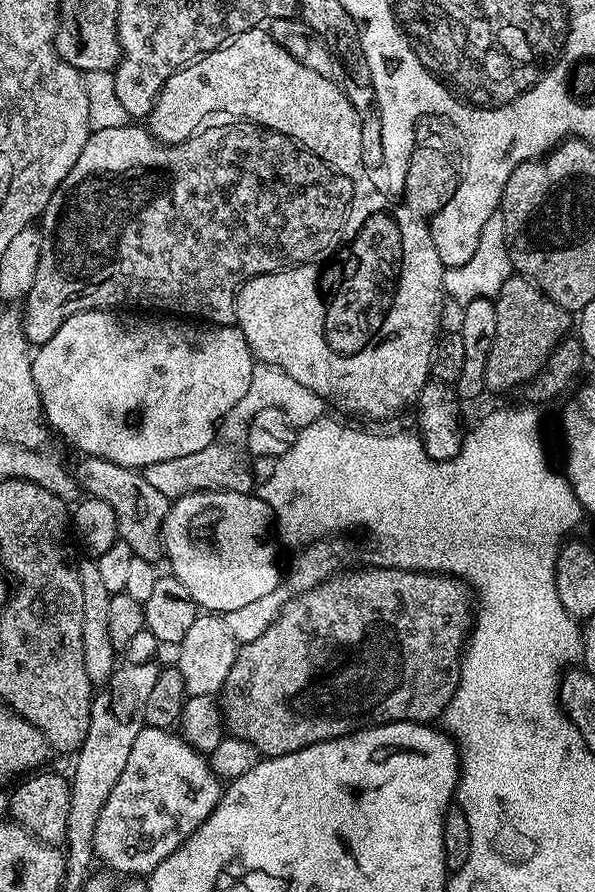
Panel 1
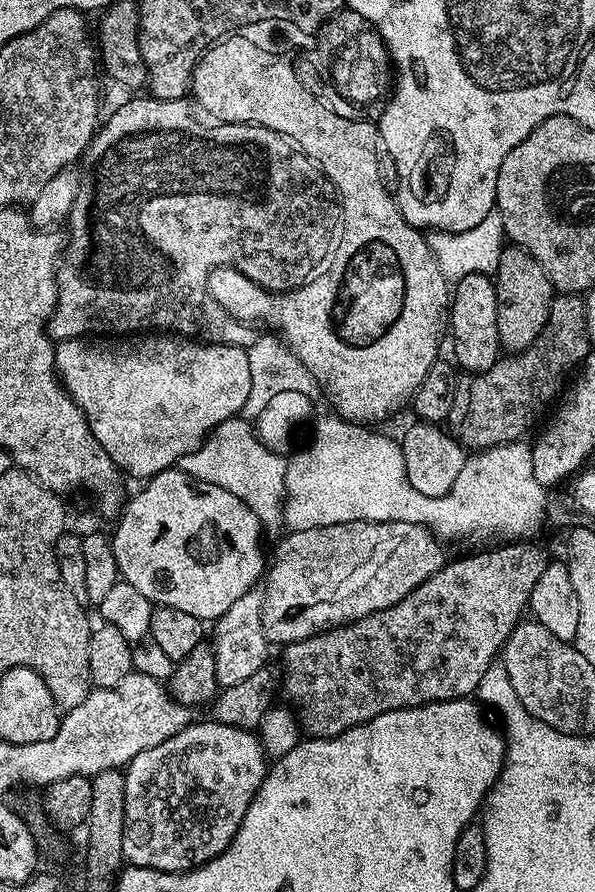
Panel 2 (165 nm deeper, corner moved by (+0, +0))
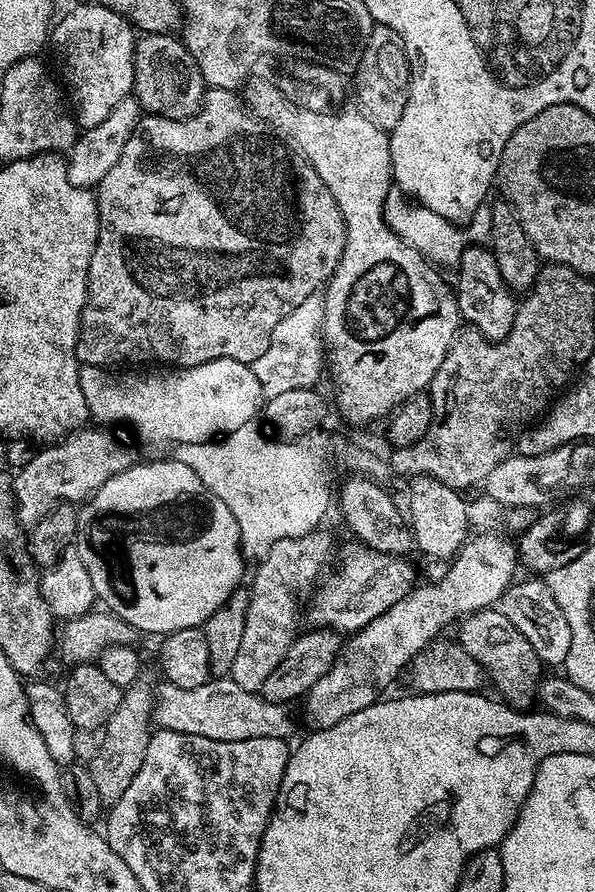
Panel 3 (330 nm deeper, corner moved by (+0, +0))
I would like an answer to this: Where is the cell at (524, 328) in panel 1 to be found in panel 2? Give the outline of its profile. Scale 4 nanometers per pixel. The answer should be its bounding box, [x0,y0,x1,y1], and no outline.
[494,246,554,353]

